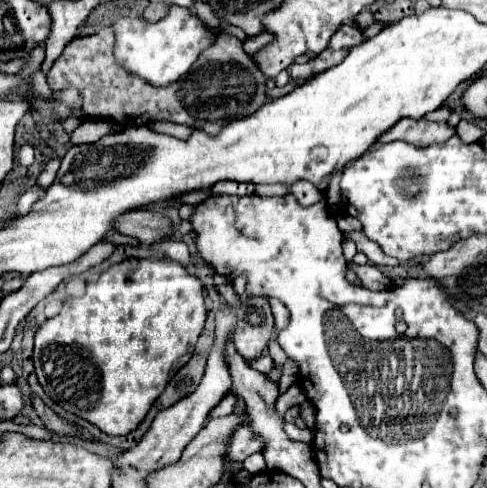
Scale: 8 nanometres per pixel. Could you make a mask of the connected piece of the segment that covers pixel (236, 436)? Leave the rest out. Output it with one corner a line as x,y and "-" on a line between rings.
244,424
232,434
226,458
242,462
250,454
262,452
262,450
264,450
264,442
260,442
260,438
256,438
256,434
252,434
252,428
248,424

